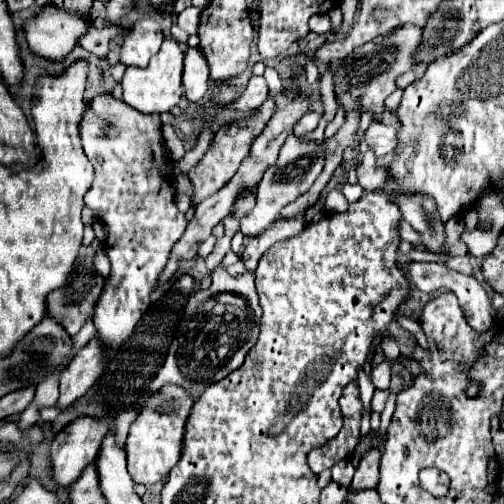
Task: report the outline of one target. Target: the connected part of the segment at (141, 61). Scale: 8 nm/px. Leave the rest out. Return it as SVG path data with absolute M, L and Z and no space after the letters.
M138 20L132 26L130 34L124 38L120 62L136 68L148 66L150 58L160 50L162 40L164 40L162 28L154 20Z

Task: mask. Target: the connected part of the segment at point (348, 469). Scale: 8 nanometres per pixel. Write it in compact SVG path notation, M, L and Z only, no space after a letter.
M340 460L332 466L332 480L342 486L350 486L352 474L354 474L354 466L350 460Z

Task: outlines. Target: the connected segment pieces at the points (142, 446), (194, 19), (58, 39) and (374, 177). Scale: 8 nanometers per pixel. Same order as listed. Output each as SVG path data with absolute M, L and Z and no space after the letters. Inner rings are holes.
M164 386L162 392L158 390L154 396L146 400L146 404L140 410L140 416L130 426L128 442L126 442L126 454L128 454L128 472L134 482L150 486L168 476L172 466L180 460L182 450L182 436L184 426L190 414L190 408L194 404L192 394L178 386Z
M194 6L184 8L184 10L176 16L178 28L182 28L182 30L186 30L186 32L190 32L190 34L196 34L198 20L200 20L200 8L194 8Z
M48 6L38 12L36 18L28 20L24 30L34 54L50 60L62 60L84 34L86 16L58 6Z
M374 156L370 158L362 158L362 164L358 168L358 184L364 188L364 190L380 190L388 180L386 176L386 168L376 168L376 162L374 162Z

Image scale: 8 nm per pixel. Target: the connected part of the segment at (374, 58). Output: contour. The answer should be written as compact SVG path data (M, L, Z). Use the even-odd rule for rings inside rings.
M404 24L348 54L346 60L334 68L334 92L338 102L344 104L348 112L360 104L364 112L370 110L374 114L376 122L382 122L382 112L386 110L384 100L396 90L396 78L416 66L416 50L420 48L422 32L422 26Z

